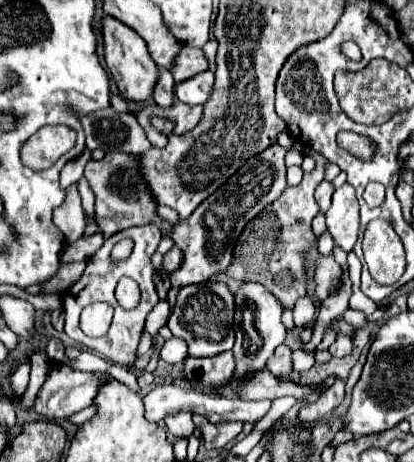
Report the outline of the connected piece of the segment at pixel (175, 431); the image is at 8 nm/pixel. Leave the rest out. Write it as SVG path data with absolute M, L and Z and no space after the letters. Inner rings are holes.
M184 411L184 413L176 413L172 417L166 417L166 427L176 437L190 437L192 431L194 431L192 413Z

